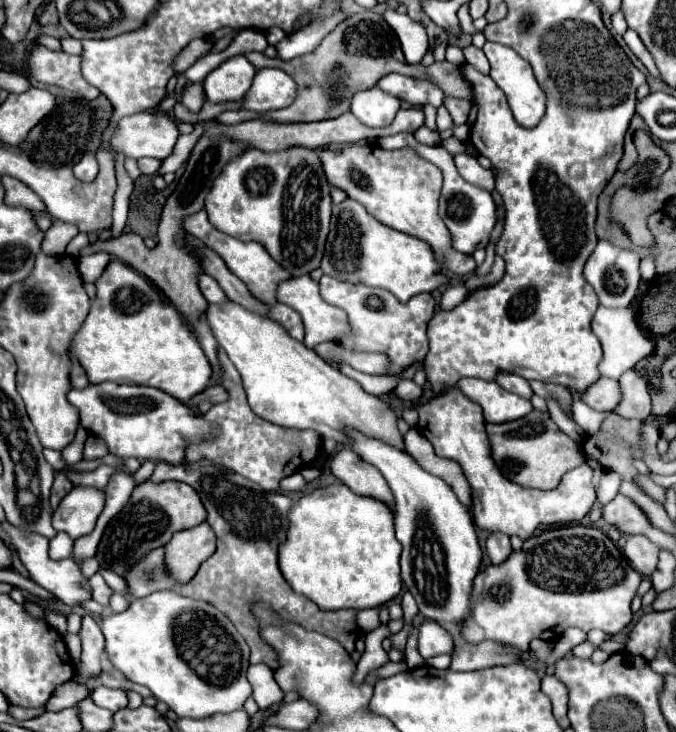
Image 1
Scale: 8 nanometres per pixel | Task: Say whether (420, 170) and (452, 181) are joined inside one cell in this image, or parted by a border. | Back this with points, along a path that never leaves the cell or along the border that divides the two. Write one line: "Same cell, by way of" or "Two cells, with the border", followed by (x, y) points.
Two cells, with the border (387, 150), (394, 151), (396, 148), (412, 147), (423, 159), (430, 161), (441, 170), (443, 184), (438, 200), (438, 212), (443, 220)

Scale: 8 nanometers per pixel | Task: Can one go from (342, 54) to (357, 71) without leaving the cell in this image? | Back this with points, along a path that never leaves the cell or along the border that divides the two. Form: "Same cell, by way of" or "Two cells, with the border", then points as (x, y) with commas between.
Same cell, by way of (348, 62)

